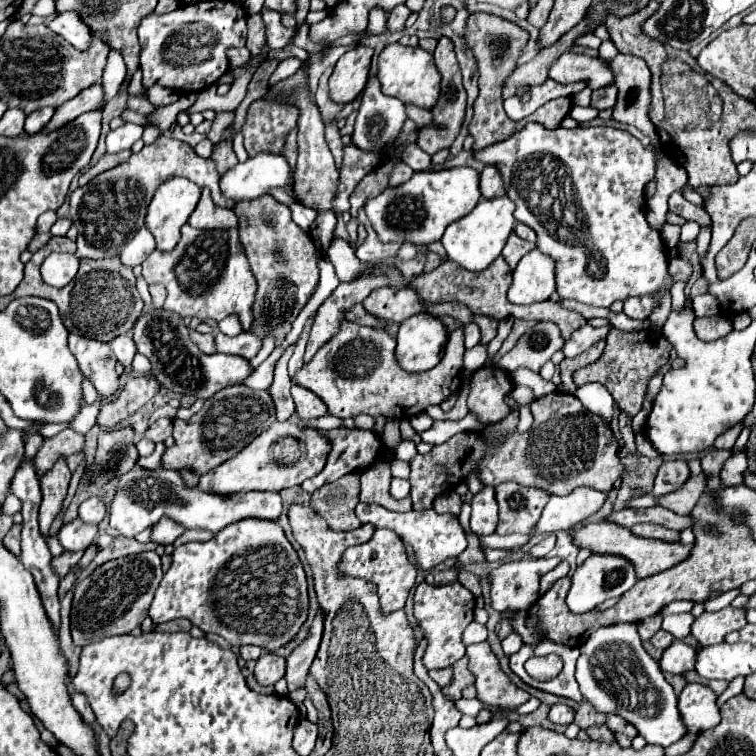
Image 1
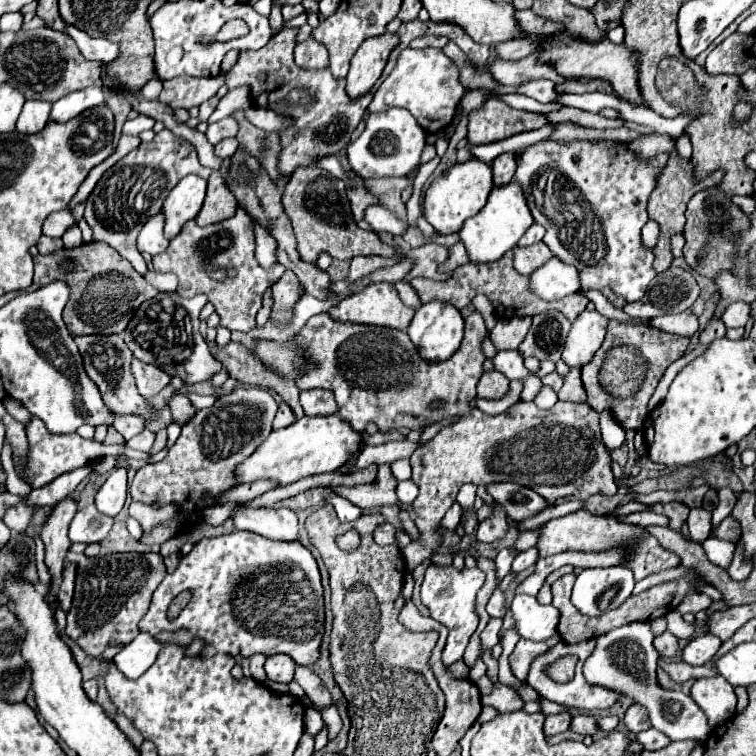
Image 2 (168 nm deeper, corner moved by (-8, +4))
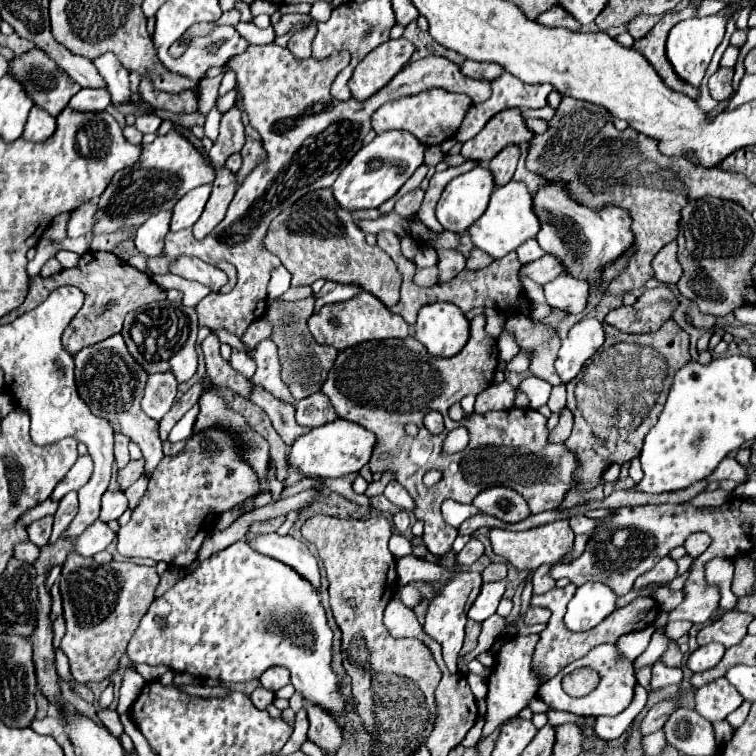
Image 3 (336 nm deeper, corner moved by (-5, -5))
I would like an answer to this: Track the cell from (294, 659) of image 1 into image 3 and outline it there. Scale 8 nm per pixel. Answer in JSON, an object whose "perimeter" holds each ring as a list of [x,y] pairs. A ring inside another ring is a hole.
{"perimeter":[[[305,702],[305,710],[309,714],[309,740],[317,744],[325,754],[335,754],[343,742],[341,730],[335,720],[319,706],[313,706],[309,702]]]}

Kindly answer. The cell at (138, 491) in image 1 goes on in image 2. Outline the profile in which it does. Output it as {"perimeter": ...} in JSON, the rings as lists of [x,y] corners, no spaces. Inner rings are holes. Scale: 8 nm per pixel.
{"perimeter":[[[238,503],[230,515],[234,527],[240,531],[254,531],[268,539],[296,541],[298,539],[298,519],[288,507],[248,507]]]}

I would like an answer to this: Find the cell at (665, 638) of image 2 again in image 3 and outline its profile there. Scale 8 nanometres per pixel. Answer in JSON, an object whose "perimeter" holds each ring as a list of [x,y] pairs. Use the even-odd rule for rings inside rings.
{"perimeter":[[[655,662],[655,664],[653,664],[651,686],[647,688],[647,692],[653,694],[653,692],[657,692],[657,690],[661,690],[661,688],[665,688],[665,686],[671,686],[671,684],[681,682],[681,678],[683,678],[683,674],[681,674],[679,668],[669,668],[669,666],[665,666],[663,662]]]}

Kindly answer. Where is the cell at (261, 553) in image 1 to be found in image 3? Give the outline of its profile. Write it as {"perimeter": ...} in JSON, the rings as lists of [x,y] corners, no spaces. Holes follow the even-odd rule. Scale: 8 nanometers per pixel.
{"perimeter":[[[243,540],[241,542],[235,542],[231,544],[229,548],[225,548],[223,552],[219,554],[213,554],[209,560],[203,560],[199,564],[199,568],[193,572],[193,574],[187,574],[183,580],[179,580],[171,590],[167,590],[161,598],[153,600],[153,604],[149,606],[149,612],[143,616],[137,632],[133,634],[131,642],[129,642],[129,648],[127,648],[127,656],[131,658],[133,664],[149,664],[149,666],[169,666],[173,672],[187,672],[195,678],[215,678],[215,680],[221,680],[221,682],[247,682],[247,680],[253,680],[253,678],[259,678],[267,668],[271,666],[285,666],[289,672],[291,672],[291,684],[295,686],[297,692],[303,694],[303,698],[319,708],[323,708],[325,712],[329,712],[341,730],[345,730],[349,726],[349,720],[345,716],[345,706],[347,706],[347,700],[341,696],[339,692],[339,678],[337,674],[331,670],[331,630],[327,626],[327,620],[325,620],[325,612],[323,612],[323,606],[321,606],[321,598],[319,594],[311,588],[311,584],[307,580],[303,580],[293,568],[281,564],[279,560],[273,560],[269,556],[263,556],[259,552],[255,552],[249,544],[245,544]],[[161,616],[163,618],[163,626],[157,626],[155,624],[155,618]]]}

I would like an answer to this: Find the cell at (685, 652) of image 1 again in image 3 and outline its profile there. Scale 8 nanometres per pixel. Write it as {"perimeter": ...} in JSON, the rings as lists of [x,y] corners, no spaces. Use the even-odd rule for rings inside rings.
{"perimeter":[[[711,642],[709,646],[701,646],[697,648],[689,660],[687,660],[687,666],[693,670],[693,672],[703,672],[703,670],[711,670],[713,666],[719,664],[719,660],[723,658],[725,654],[725,646],[723,644],[715,644]]]}

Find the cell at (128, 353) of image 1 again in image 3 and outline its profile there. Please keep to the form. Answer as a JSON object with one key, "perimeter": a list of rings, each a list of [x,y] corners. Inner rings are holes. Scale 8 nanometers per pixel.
{"perimeter":[[[171,372],[151,374],[141,402],[143,412],[153,420],[161,420],[175,402],[175,396],[177,396],[177,380]]]}

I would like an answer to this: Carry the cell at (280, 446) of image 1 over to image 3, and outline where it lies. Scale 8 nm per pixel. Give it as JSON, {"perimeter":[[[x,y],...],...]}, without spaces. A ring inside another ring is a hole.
{"perimeter":[[[337,418],[335,422],[313,428],[309,434],[299,436],[295,440],[295,444],[291,446],[289,464],[291,464],[291,468],[305,472],[305,474],[315,474],[321,478],[339,478],[339,476],[359,472],[369,462],[371,452],[375,450],[375,444],[377,444],[377,440],[375,440],[373,432],[365,430],[363,426],[359,426],[355,422]]]}

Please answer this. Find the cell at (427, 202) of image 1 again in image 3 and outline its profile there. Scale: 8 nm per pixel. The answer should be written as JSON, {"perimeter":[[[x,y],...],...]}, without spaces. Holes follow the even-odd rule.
{"perimeter":[[[475,166],[467,174],[451,180],[437,202],[437,220],[449,232],[465,232],[481,218],[495,188],[493,176],[485,166]]]}

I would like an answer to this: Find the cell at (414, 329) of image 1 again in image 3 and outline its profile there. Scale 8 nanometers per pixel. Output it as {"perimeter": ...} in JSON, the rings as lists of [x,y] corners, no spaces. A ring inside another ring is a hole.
{"perimeter":[[[447,302],[427,304],[419,310],[415,338],[425,344],[433,356],[455,356],[469,340],[469,320],[459,306]]]}

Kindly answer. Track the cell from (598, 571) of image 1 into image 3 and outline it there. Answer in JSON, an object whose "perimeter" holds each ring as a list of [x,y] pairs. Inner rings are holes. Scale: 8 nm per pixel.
{"perimeter":[[[587,582],[577,588],[567,606],[565,626],[569,630],[591,630],[615,610],[617,596],[601,582]]]}

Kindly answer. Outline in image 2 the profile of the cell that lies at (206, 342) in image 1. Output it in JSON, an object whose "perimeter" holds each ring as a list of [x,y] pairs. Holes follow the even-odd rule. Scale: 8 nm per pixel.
{"perimeter":[[[230,341],[226,347],[218,347],[216,343],[210,343],[212,355],[224,363],[230,377],[238,379],[244,385],[260,385],[264,389],[274,389],[292,409],[294,415],[300,419],[304,417],[304,411],[298,401],[298,387],[292,381],[282,379],[274,371],[268,371],[266,365],[262,365],[244,345]]]}

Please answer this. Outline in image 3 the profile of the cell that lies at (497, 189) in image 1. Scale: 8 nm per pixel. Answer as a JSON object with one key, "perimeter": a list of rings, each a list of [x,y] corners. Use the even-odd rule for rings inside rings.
{"perimeter":[[[509,144],[487,164],[487,168],[491,170],[491,174],[495,178],[495,186],[505,186],[513,178],[519,156],[521,156],[519,146]]]}

